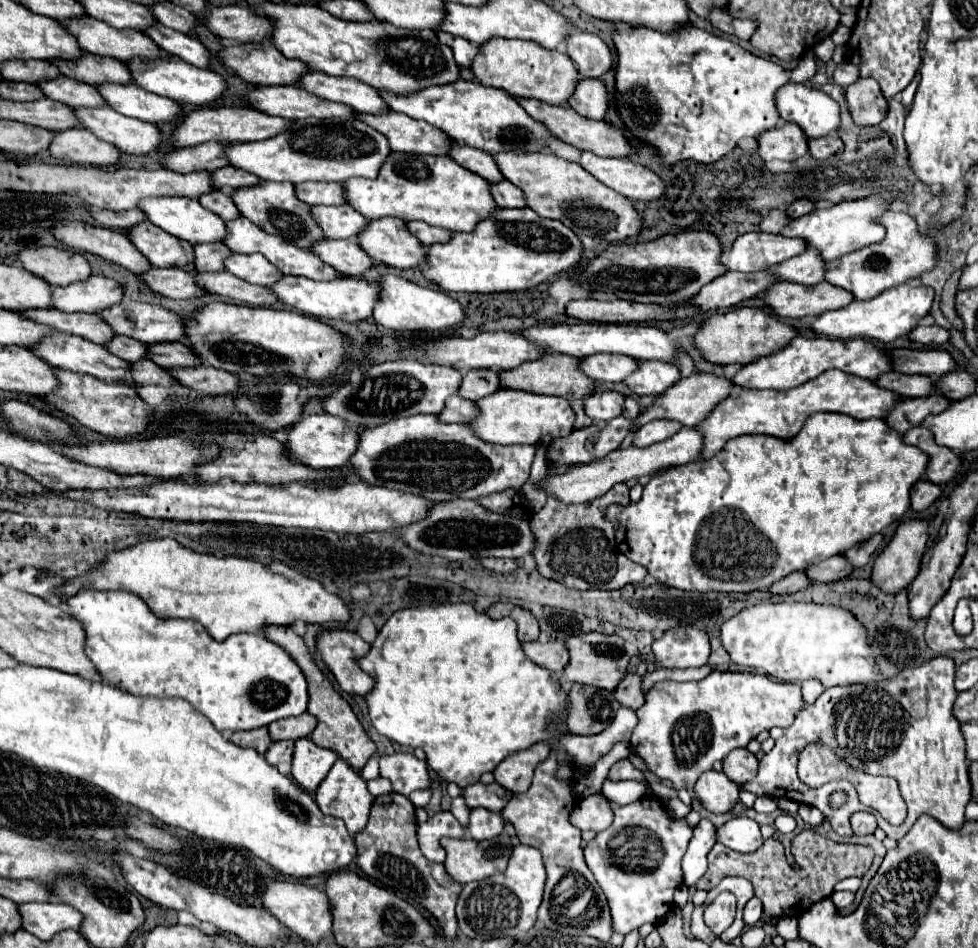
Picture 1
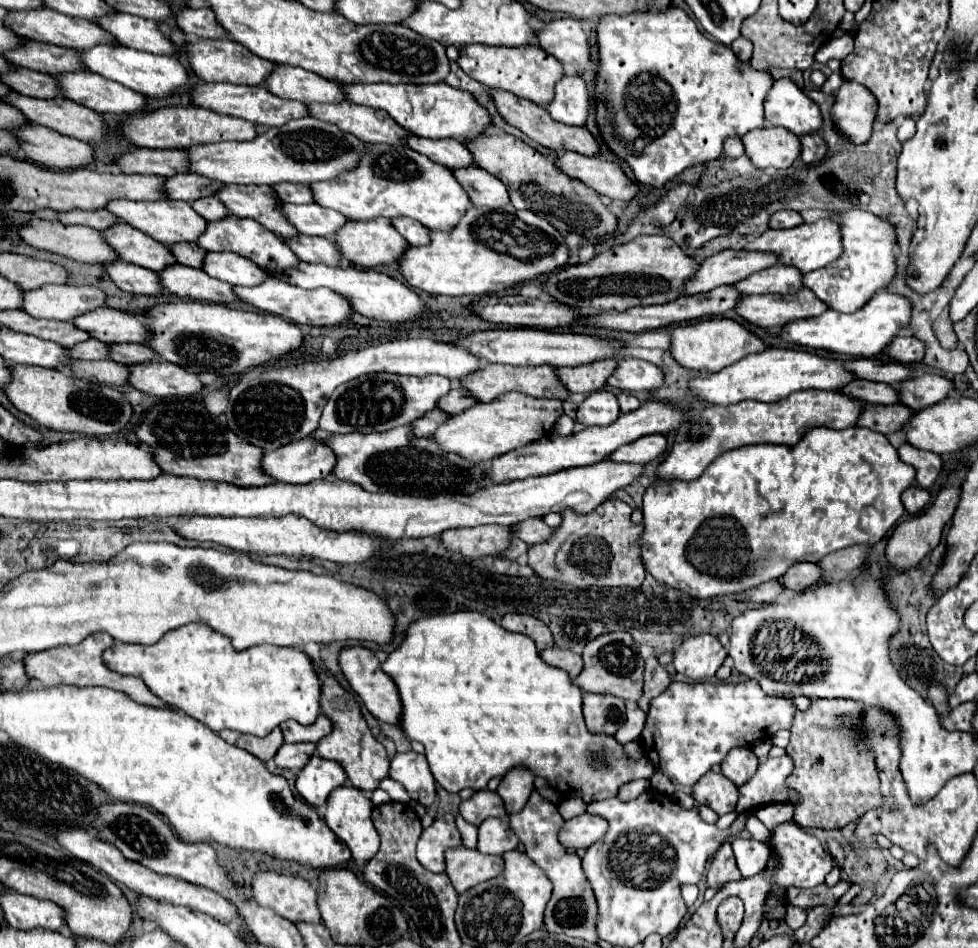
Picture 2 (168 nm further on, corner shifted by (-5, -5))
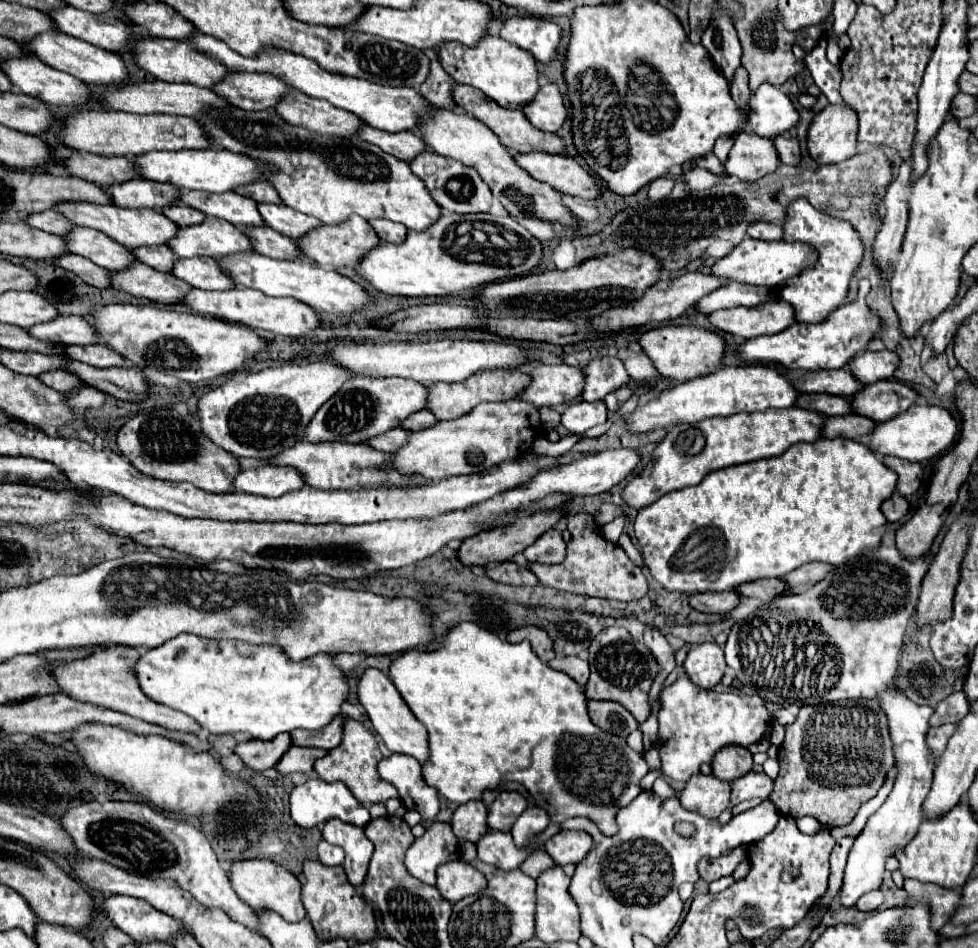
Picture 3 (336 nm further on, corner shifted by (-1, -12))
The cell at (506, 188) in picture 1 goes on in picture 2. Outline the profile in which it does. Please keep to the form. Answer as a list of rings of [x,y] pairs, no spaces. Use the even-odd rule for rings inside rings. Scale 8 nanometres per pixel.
[[[468,167],[468,169],[456,169],[456,179],[462,183],[462,187],[468,191],[472,203],[476,207],[504,207],[510,205],[510,195],[504,183],[490,175],[488,171],[480,167]]]

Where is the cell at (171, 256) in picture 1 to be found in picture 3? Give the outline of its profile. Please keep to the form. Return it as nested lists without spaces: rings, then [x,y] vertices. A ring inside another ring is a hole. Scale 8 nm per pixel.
[[[74,228],[64,234],[66,252],[84,256],[94,264],[106,270],[124,270],[134,262],[134,256],[122,244],[116,244],[112,238],[106,238],[98,230],[92,228]]]

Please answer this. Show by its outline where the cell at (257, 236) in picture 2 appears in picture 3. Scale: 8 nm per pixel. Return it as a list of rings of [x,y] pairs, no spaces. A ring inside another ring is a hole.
[[[206,216],[204,222],[196,226],[178,228],[176,236],[166,244],[178,258],[192,258],[192,256],[222,258],[228,254],[252,250],[242,230],[238,230],[226,220],[212,216]]]

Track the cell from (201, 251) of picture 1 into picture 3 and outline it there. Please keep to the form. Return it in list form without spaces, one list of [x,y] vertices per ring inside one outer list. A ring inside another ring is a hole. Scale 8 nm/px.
[[[142,246],[142,248],[134,248],[132,250],[132,256],[154,268],[154,270],[160,270],[160,272],[170,272],[172,270],[172,262],[176,260],[174,258],[174,252],[168,248],[168,246]]]

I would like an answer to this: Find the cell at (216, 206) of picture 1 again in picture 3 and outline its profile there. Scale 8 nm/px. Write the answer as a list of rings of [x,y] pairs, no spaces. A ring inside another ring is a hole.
[[[174,204],[174,206],[168,206],[166,210],[162,210],[166,218],[170,218],[176,226],[192,226],[196,222],[202,222],[204,220],[204,214],[190,208],[190,206],[182,206],[182,204]]]

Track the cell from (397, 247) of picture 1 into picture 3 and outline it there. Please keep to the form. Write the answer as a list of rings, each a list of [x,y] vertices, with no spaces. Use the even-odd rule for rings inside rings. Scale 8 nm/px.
[[[352,216],[348,218],[348,222],[342,222],[340,226],[318,226],[316,230],[310,230],[308,234],[304,234],[304,238],[296,240],[296,246],[304,256],[312,258],[316,264],[336,270],[342,266],[350,266],[350,268],[358,266],[362,256],[368,250],[372,250],[378,242],[380,238],[376,236],[376,232],[368,222],[360,216]]]

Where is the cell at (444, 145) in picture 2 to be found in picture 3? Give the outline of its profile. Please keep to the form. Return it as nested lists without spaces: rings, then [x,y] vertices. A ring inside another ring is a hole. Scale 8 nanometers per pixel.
[[[364,126],[364,130],[360,130],[358,134],[362,140],[382,148],[386,154],[392,154],[404,162],[410,162],[416,154],[424,152],[426,146],[422,142],[420,136],[416,136],[414,132],[384,132],[384,130],[376,130],[370,126]]]

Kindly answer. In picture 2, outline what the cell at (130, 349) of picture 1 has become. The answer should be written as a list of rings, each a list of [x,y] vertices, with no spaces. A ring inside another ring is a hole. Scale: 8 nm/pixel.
[[[88,339],[88,343],[78,343],[70,349],[70,355],[74,359],[108,359],[108,343],[102,343],[98,339]]]

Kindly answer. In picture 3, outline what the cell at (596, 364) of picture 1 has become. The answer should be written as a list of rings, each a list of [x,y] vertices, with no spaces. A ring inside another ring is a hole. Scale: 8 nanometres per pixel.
[[[538,364],[532,368],[530,378],[532,380],[522,390],[520,400],[536,408],[572,404],[580,400],[580,392],[584,388],[584,376],[580,368],[572,368],[566,364]]]

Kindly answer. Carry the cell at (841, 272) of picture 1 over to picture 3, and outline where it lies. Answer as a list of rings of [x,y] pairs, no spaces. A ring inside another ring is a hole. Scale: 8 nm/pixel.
[[[796,198],[786,208],[784,242],[804,242],[818,254],[814,266],[802,270],[796,278],[790,278],[780,286],[780,298],[794,308],[796,322],[822,322],[832,310],[842,306],[848,294],[850,276],[862,260],[862,240],[858,232],[844,220],[826,216],[816,210],[806,198]]]

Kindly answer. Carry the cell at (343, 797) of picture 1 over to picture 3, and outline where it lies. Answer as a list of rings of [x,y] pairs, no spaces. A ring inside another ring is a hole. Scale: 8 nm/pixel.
[[[330,820],[324,826],[322,832],[324,840],[330,844],[336,844],[344,850],[346,858],[344,858],[344,870],[348,876],[348,882],[352,886],[360,886],[366,878],[368,872],[368,862],[372,858],[372,842],[366,838],[364,830],[352,824],[344,824],[338,820]]]

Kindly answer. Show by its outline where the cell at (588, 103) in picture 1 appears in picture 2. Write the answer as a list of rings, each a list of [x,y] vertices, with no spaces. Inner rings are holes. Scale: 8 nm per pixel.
[[[564,77],[556,85],[556,97],[548,105],[552,119],[564,125],[586,125],[590,113],[590,93],[586,81],[576,77]]]

